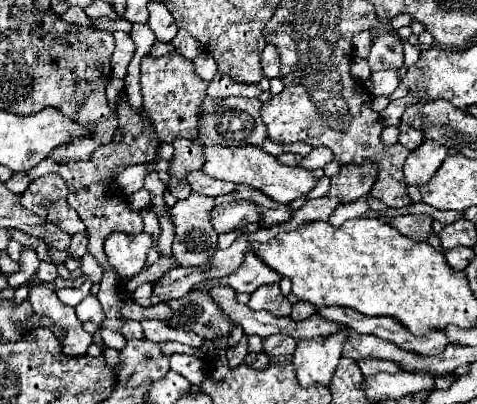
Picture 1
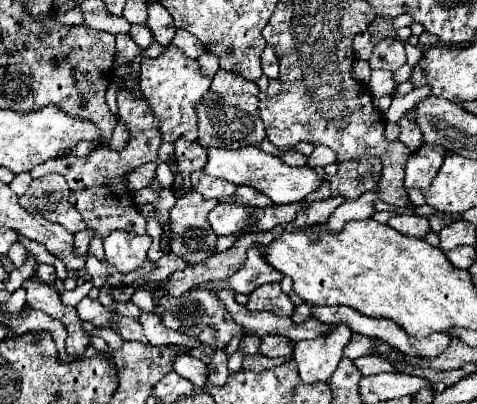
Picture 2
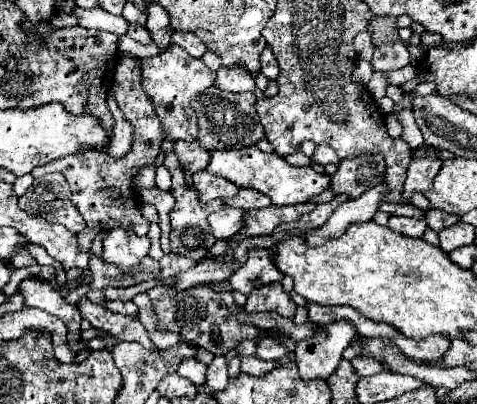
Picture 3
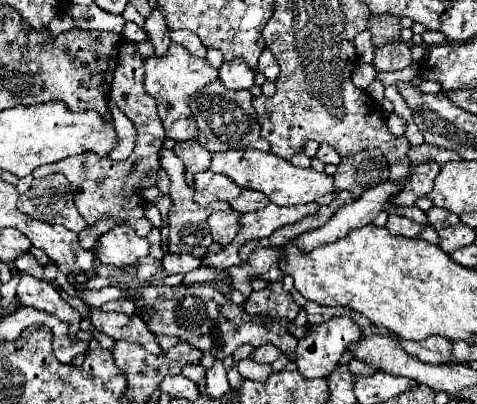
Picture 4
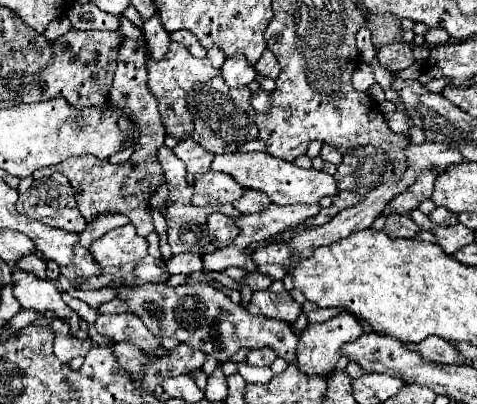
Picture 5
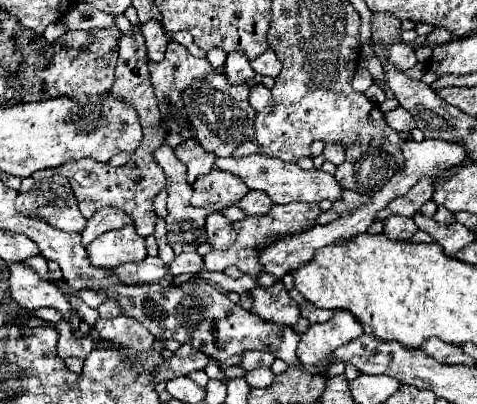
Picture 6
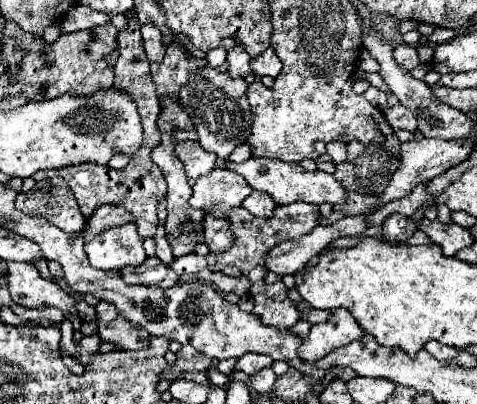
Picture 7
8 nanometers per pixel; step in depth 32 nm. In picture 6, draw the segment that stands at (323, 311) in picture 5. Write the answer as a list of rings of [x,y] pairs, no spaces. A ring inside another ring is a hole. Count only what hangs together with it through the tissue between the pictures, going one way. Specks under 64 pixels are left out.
[[[304,302],[300,304],[300,310],[302,310],[302,316],[306,316],[310,320],[310,324],[316,324],[316,322],[326,322],[328,318],[334,316],[334,310],[322,309],[312,306],[310,302]]]

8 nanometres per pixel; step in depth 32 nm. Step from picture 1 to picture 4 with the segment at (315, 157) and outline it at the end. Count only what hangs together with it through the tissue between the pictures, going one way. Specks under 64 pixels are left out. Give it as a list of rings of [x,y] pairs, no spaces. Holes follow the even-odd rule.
[[[320,144],[316,158],[318,158],[322,164],[340,164],[340,160],[342,160],[342,158],[338,156],[338,152],[336,152],[332,146],[328,146],[328,144]]]

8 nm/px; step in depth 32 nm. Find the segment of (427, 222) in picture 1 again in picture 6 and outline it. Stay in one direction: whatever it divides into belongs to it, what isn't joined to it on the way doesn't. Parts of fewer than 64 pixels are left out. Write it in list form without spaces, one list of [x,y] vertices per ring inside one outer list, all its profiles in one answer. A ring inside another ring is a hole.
[[[392,214],[384,220],[384,234],[390,240],[410,240],[418,232],[418,226],[414,224],[412,218]]]

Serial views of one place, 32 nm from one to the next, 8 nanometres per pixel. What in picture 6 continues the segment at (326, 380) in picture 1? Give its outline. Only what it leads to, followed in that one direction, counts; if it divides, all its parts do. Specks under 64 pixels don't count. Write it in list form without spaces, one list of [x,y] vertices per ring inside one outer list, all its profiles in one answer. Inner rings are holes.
[[[336,310],[336,314],[324,324],[312,324],[302,336],[298,344],[298,360],[302,366],[314,366],[326,372],[334,362],[330,356],[342,344],[356,340],[362,334],[362,324],[350,312]]]

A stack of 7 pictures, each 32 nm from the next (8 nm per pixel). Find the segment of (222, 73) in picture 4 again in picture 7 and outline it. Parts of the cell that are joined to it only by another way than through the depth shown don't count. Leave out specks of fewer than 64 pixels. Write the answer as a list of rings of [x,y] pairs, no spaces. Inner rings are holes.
[[[236,46],[228,50],[228,74],[234,78],[246,78],[252,74],[250,68],[250,56],[242,46]]]

